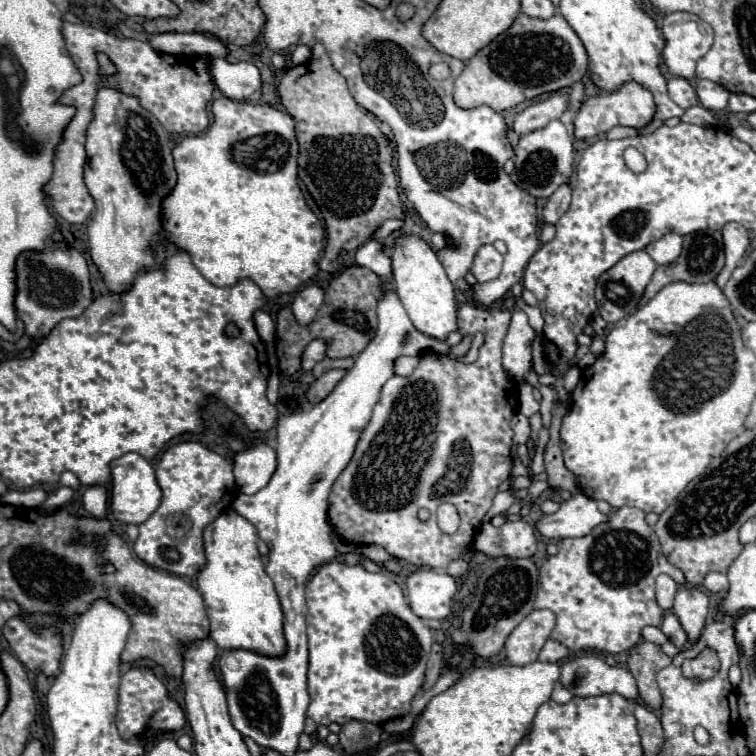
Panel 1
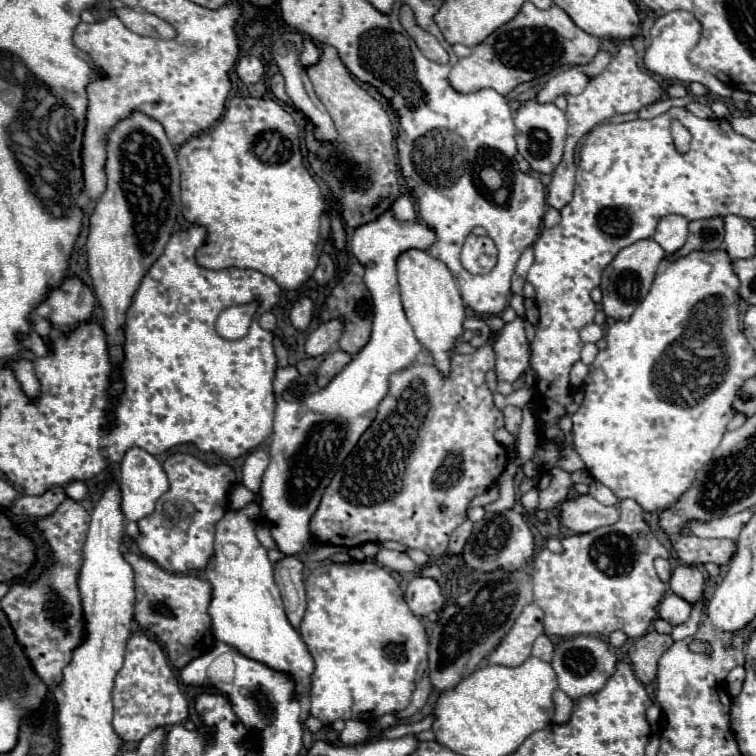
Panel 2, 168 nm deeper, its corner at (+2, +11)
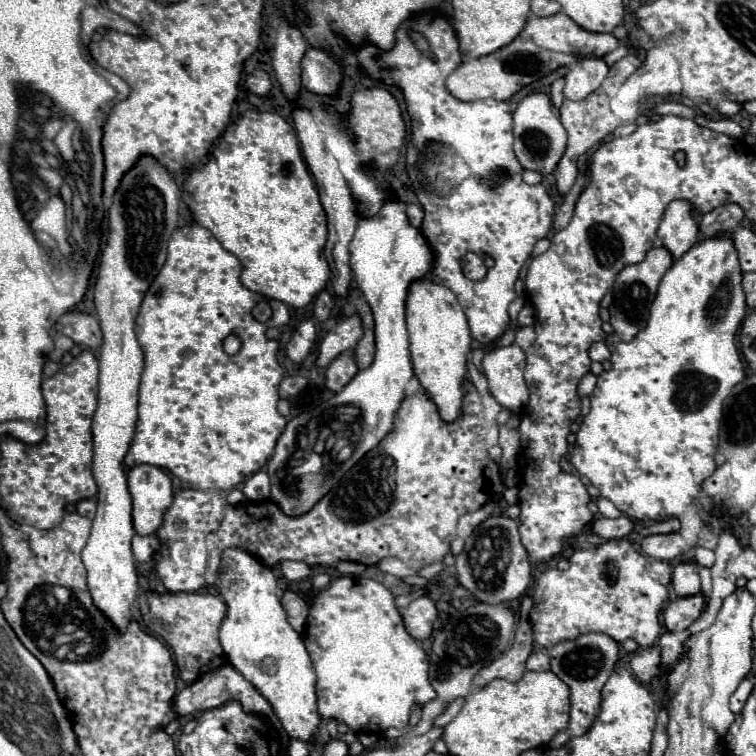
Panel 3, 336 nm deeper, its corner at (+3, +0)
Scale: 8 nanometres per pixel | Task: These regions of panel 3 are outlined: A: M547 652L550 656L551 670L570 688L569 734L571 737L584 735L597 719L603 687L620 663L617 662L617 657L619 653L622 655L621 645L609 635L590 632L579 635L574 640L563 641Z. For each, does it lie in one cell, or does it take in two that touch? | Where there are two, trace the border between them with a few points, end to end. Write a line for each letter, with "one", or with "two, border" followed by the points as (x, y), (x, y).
A: one

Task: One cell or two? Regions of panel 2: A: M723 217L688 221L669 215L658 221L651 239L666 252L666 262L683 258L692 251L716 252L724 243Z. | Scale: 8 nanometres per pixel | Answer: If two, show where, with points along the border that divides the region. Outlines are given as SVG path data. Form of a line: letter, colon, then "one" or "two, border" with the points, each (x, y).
A: two, border (689, 221), (687, 223), (688, 233), (685, 241), (668, 256)

